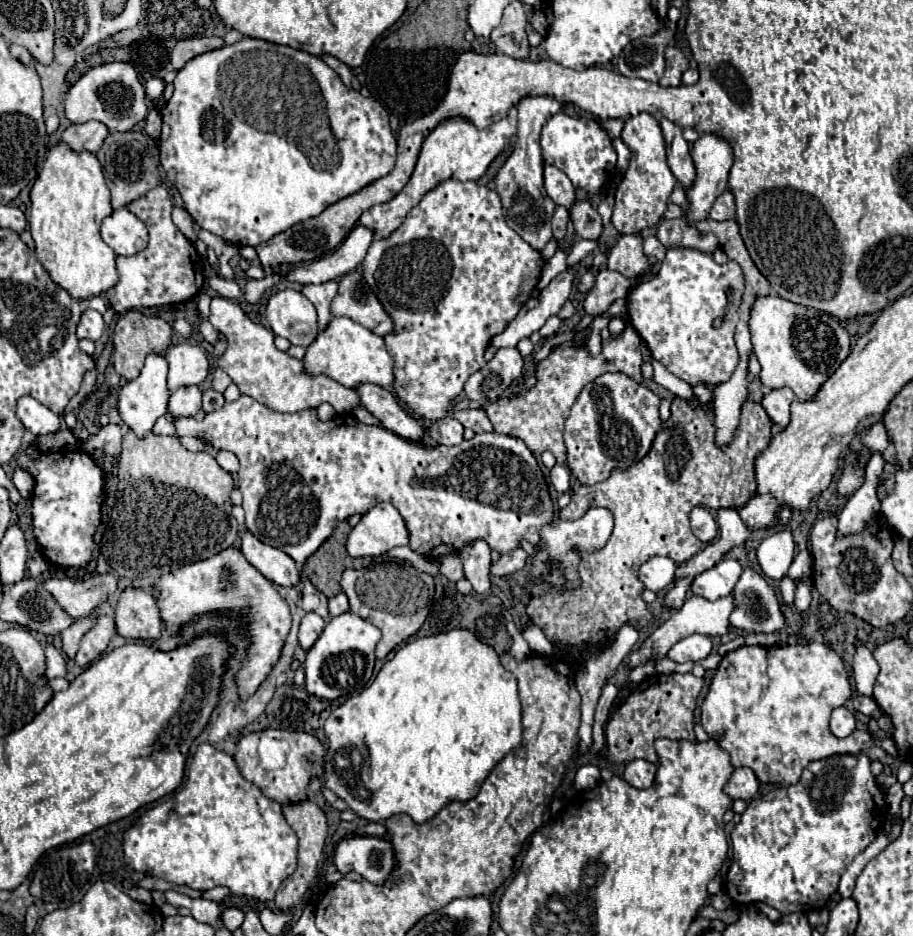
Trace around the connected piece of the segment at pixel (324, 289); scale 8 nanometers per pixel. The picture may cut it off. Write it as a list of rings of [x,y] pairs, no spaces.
[[[334,279],[320,283],[320,285],[304,285],[302,287],[302,293],[314,303],[314,307],[318,311],[320,331],[324,331],[330,321],[330,303],[332,303],[336,291],[338,291],[338,281],[334,281]]]

